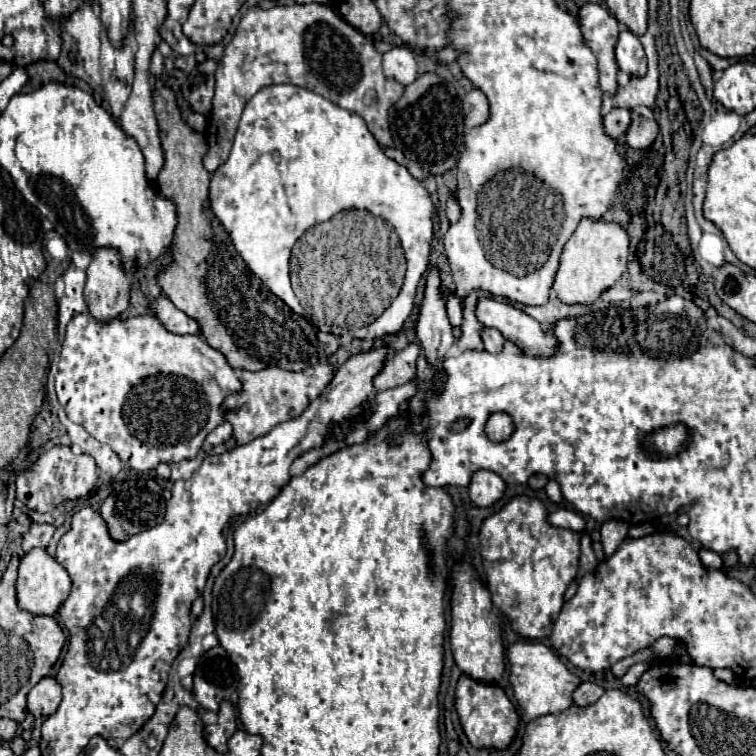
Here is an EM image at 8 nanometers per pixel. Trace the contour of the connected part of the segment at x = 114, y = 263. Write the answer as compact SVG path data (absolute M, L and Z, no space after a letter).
M96 248L92 252L92 260L90 266L86 270L86 304L88 304L88 312L98 318L98 320L112 320L118 314L122 314L128 306L130 300L130 286L132 286L132 278L134 278L134 270L136 262L132 266L130 272L124 270L122 258L118 254L116 248Z

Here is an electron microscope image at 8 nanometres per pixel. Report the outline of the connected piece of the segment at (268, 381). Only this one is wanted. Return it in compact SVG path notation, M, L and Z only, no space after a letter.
M318 362L300 372L288 372L280 368L266 368L258 372L238 370L236 376L242 382L242 390L230 394L222 404L224 420L230 422L234 428L232 438L236 440L236 446L242 446L260 436L266 436L274 426L302 416L302 412L310 406L310 402L316 400L324 392L324 388L330 384L330 380L334 378L334 372L336 368L328 362Z

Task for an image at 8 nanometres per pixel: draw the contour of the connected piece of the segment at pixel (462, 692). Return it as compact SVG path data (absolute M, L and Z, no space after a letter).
M462 676L456 688L456 710L462 722L462 728L474 748L494 748L506 750L514 742L518 732L518 712L512 702L506 698L504 690L498 686L478 686L478 682L470 682L470 678Z

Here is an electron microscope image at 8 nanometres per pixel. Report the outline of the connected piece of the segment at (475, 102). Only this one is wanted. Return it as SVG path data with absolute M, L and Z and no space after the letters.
M480 90L468 92L462 108L466 128L476 128L488 120L488 98Z

